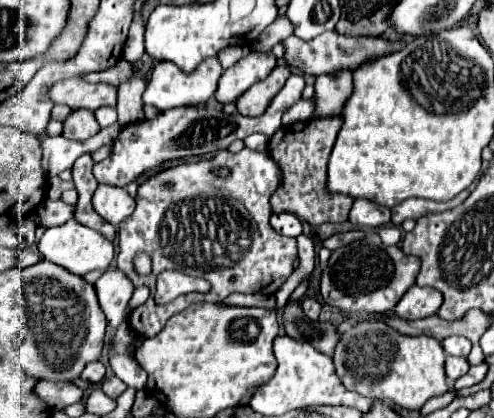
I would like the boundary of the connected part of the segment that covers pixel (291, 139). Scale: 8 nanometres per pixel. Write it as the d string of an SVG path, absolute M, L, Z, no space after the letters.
M340 115L318 117L288 127L280 127L270 137L268 151L282 169L282 185L270 199L274 213L294 213L306 219L310 225L320 225L324 221L340 223L348 219L348 211L352 209L354 199L350 195L328 193L326 187L326 163L342 123L344 119Z

